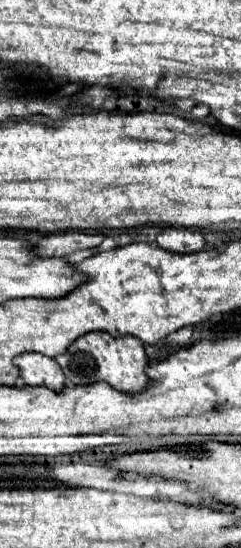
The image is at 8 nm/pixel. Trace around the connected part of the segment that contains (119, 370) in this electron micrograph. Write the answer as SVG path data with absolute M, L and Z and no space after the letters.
M93 331L87 335L81 335L75 339L63 355L57 355L55 361L61 365L67 385L85 385L93 381L105 381L117 391L123 393L135 393L143 391L147 387L147 357L143 343L137 337L111 337L109 333L103 331Z

